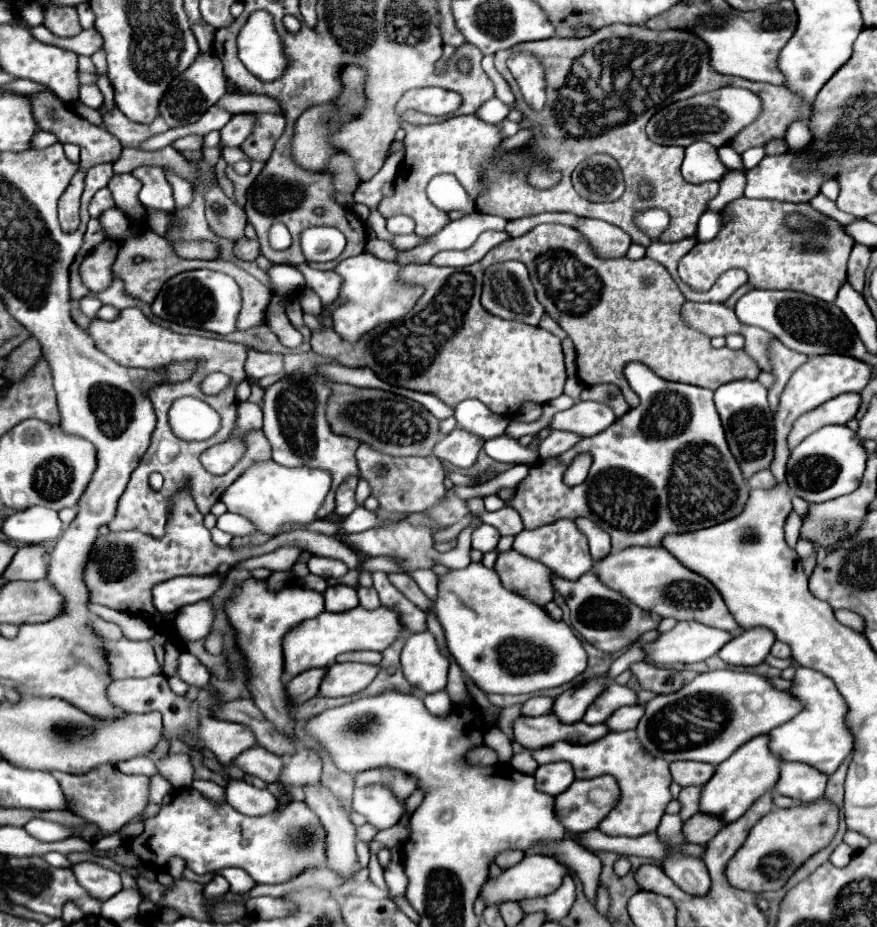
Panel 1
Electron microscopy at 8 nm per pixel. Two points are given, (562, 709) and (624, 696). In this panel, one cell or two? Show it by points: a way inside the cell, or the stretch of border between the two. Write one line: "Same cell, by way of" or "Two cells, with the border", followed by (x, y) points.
Two cells, with the border (582, 721), (588, 706), (602, 693), (608, 682)

